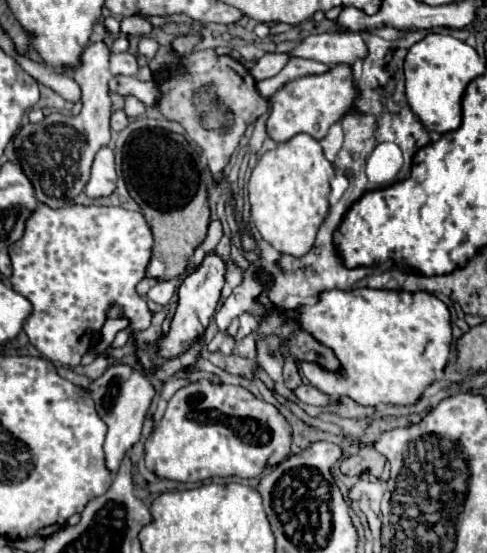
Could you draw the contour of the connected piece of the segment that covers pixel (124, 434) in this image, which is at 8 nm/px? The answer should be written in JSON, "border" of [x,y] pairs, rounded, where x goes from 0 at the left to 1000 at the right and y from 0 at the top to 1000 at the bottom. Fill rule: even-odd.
{"border":[[[234,658],[226,662],[201,687],[185,691],[185,712],[197,731],[201,752],[218,763],[222,785],[218,785],[218,843],[226,854],[238,854],[255,821],[283,799],[296,756],[308,741],[312,720],[320,712],[308,684],[292,669],[275,669],[263,658]]]}

